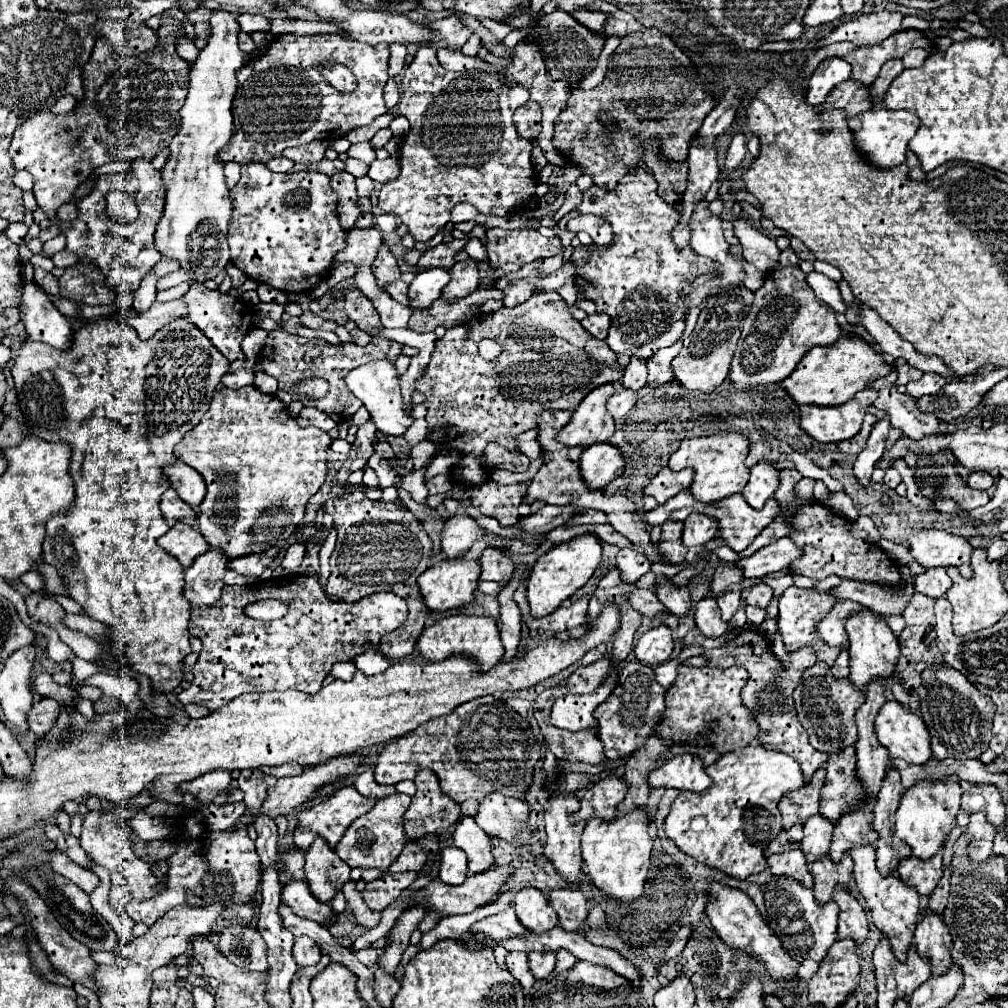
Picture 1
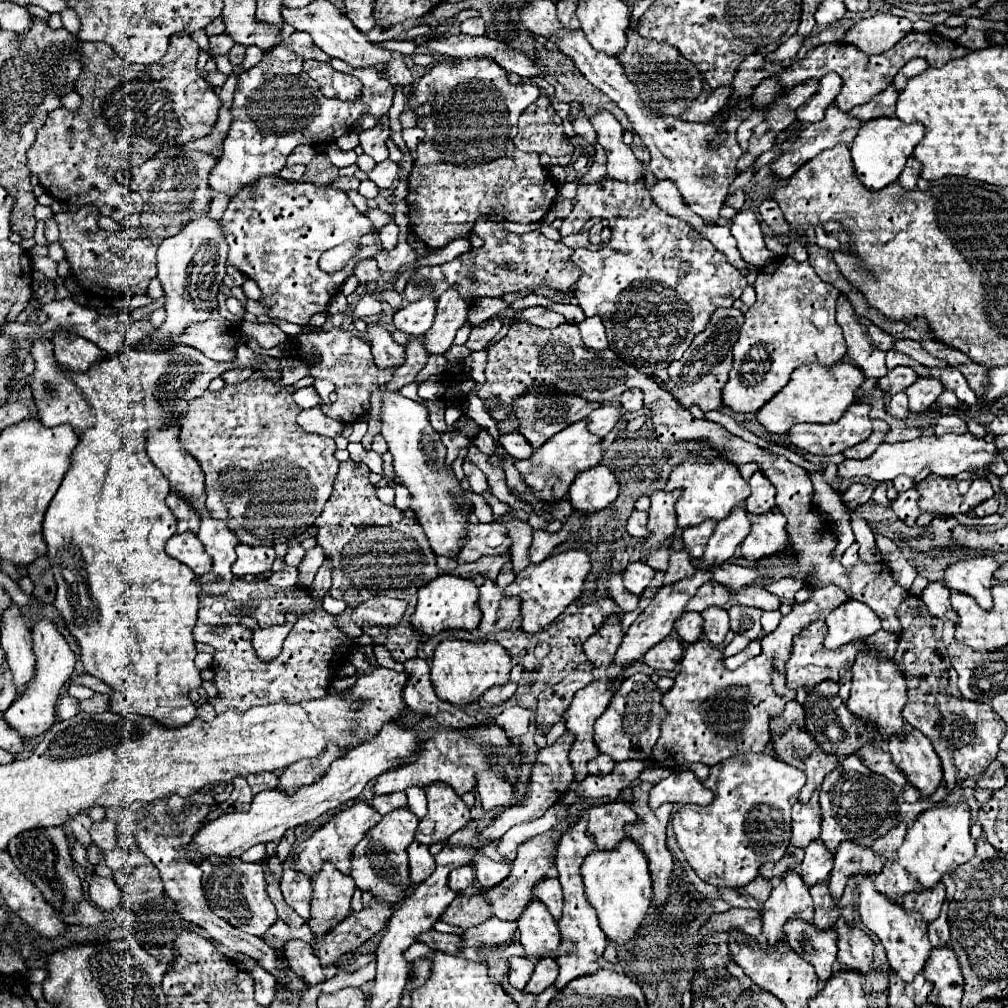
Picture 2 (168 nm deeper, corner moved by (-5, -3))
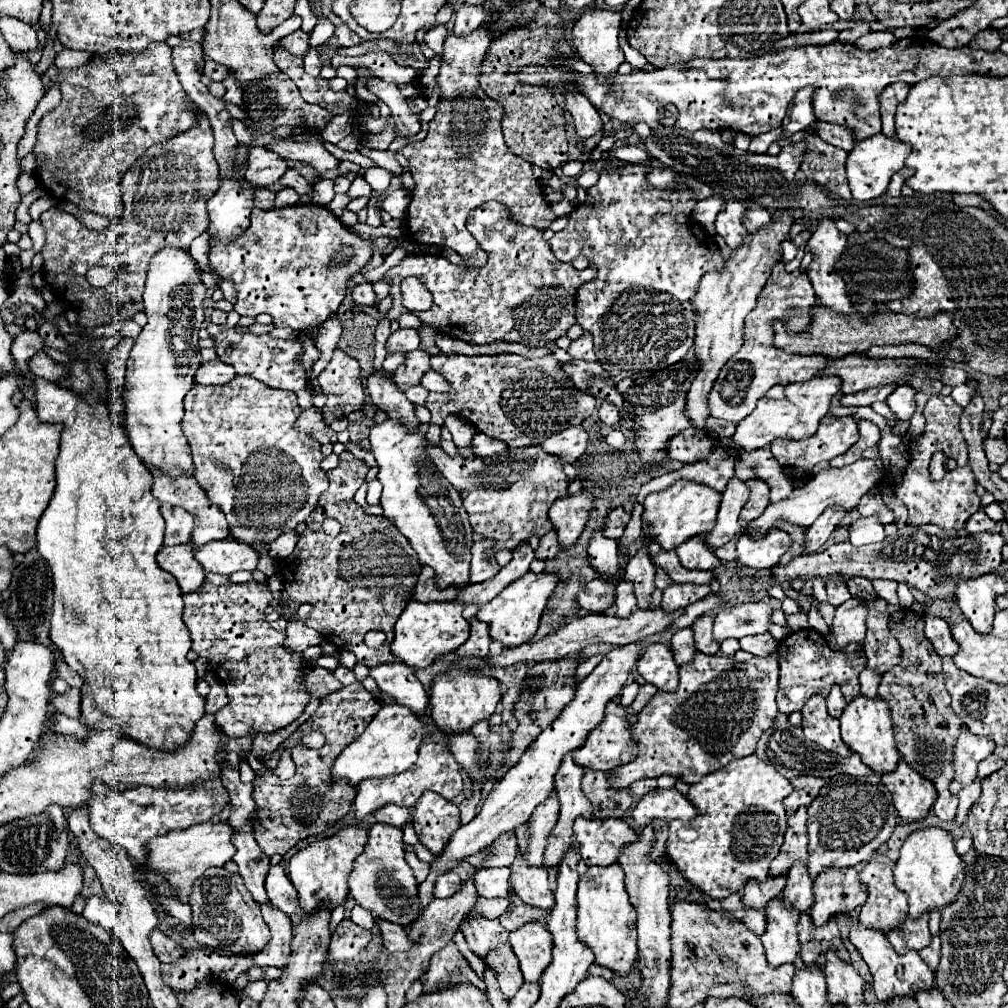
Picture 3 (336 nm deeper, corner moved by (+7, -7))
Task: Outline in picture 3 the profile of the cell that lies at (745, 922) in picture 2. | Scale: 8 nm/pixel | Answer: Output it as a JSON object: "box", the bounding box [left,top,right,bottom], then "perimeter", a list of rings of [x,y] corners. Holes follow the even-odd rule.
{"box":[741,908,765,936],"perimeter":[[[747,908],[745,916],[741,918],[741,922],[749,930],[753,930],[757,936],[761,936],[765,932],[765,914],[763,914],[763,910],[751,910],[751,908]]]}

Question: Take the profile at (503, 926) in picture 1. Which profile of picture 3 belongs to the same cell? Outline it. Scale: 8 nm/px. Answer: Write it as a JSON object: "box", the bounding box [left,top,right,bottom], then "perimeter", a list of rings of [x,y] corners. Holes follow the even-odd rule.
{"box":[421,942,485,992],"perimeter":[[[453,942],[447,944],[443,950],[439,950],[437,954],[433,954],[429,970],[423,974],[421,982],[425,992],[437,990],[449,984],[459,984],[459,982],[471,982],[485,992],[485,982],[473,972],[473,968],[469,966],[469,962],[463,958],[457,944]]]}

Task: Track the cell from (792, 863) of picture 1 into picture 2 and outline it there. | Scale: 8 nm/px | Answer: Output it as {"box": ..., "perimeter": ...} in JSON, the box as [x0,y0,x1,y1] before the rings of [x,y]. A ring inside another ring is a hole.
{"box":[763,872,813,946],"perimeter":[[[787,872],[779,884],[773,888],[771,896],[767,902],[763,902],[763,934],[767,938],[767,942],[771,946],[777,946],[779,942],[785,942],[785,922],[791,922],[791,920],[805,920],[805,922],[813,922],[813,900],[811,900],[811,894],[809,894],[809,888],[805,886],[805,882],[799,878],[799,874],[795,872]]]}

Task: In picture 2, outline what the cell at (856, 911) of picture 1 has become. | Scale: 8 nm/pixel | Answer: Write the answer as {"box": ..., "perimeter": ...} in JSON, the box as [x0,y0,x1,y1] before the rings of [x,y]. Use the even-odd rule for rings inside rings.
{"box":[835,918,873,974],"perimeter":[[[843,918],[837,922],[835,930],[839,934],[839,968],[867,974],[873,968],[873,938],[859,928],[849,928]]]}

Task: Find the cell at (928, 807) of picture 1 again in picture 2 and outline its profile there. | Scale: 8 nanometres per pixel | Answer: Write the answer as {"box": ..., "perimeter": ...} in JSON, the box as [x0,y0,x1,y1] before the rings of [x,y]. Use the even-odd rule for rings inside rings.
{"box":[899,804,975,890],"perimeter":[[[937,804],[931,810],[919,814],[915,822],[909,826],[903,846],[899,848],[899,866],[907,870],[909,876],[913,876],[925,890],[935,888],[937,882],[949,872],[953,872],[957,866],[969,862],[975,856],[975,840],[969,834],[969,808],[959,806],[947,806]]]}

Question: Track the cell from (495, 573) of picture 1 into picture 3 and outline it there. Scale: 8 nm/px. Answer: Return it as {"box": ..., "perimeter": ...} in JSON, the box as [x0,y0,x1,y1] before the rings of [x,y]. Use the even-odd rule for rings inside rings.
{"box":[457,618,491,656],"perimeter":[[[477,618],[469,620],[471,634],[465,644],[457,648],[459,656],[489,656],[491,636],[487,634],[487,622],[479,622]]]}

